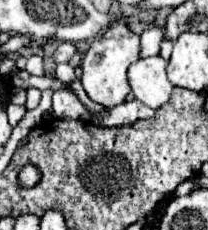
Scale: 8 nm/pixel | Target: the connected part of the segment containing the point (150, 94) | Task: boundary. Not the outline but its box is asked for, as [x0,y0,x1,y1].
[128,56,172,108]

